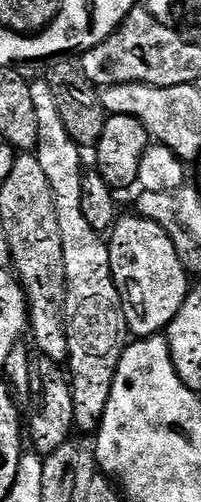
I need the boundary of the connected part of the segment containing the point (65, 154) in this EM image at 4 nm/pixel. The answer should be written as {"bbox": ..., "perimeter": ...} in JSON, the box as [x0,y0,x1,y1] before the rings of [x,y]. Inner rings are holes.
{"bbox":[30,77,130,433],"perimeter":[[[40,77],[30,86],[30,101],[34,101],[34,117],[38,123],[38,141],[34,152],[36,160],[50,181],[54,205],[58,213],[58,229],[62,233],[62,253],[68,292],[64,298],[64,332],[68,338],[67,370],[70,372],[74,397],[74,427],[77,432],[95,433],[106,413],[110,389],[124,349],[130,342],[128,322],[110,273],[110,253],[101,232],[90,229],[82,213],[82,179],[80,169],[82,148],[66,133],[58,105],[47,78]],[[72,370],[72,371],[71,371]]]}

